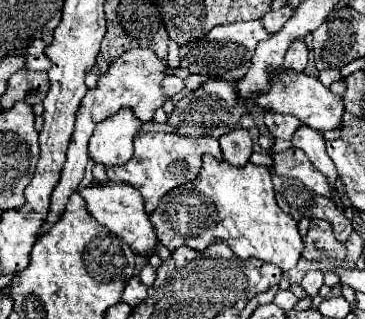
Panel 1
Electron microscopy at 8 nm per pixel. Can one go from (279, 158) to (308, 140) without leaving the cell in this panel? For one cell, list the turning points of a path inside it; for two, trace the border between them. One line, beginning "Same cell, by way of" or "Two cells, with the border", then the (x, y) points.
Two cells, with the border (292, 146), (304, 151), (312, 165), (327, 179), (330, 188), (329, 198)

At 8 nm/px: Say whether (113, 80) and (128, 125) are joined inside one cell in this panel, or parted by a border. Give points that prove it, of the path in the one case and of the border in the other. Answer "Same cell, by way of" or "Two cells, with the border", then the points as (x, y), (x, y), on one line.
Two cells, with the border (89, 158), (88, 145), (96, 125), (99, 125), (100, 121), (115, 115), (124, 107), (129, 107), (134, 112), (134, 115), (145, 124)

